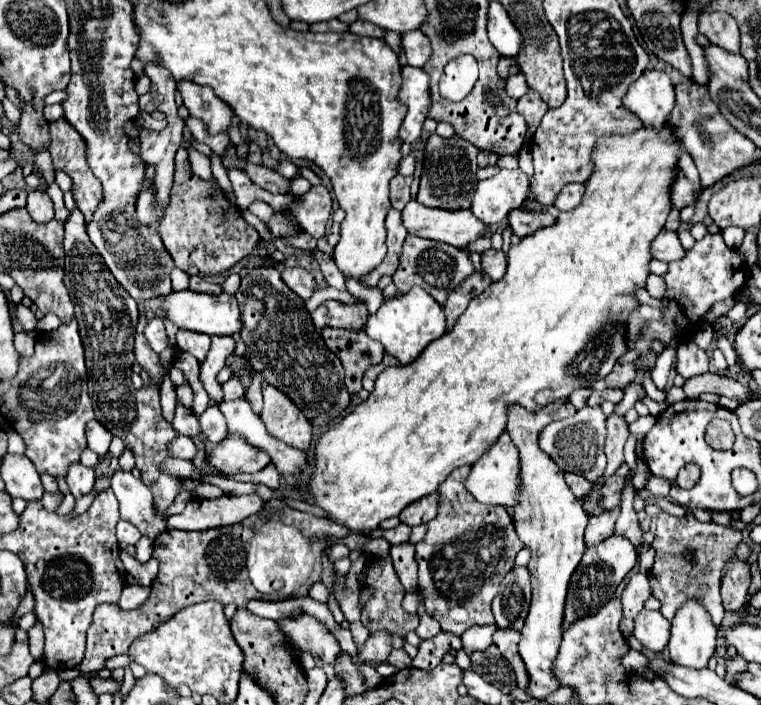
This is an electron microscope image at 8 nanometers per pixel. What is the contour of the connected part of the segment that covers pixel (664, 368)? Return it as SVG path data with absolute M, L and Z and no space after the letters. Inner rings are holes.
M667 348L657 358L655 367L652 371L652 379L655 385L664 390L668 381L671 368L676 360L676 350Z

